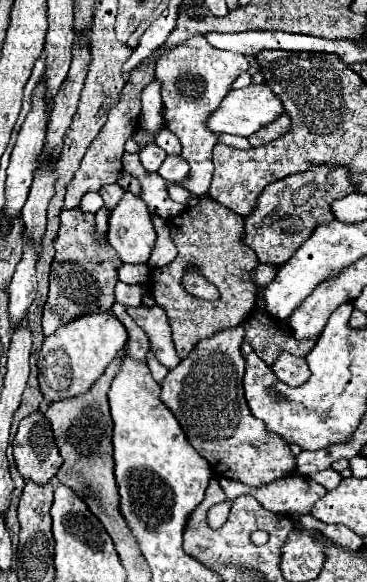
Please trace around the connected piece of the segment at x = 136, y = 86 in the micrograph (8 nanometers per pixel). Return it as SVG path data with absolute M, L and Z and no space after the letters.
M154 64L150 66L142 66L138 70L134 70L130 74L130 80L126 82L124 90L122 90L122 98L120 98L120 104L116 104L110 114L108 114L108 120L106 124L102 126L100 134L92 140L92 144L88 146L82 162L80 162L80 168L78 172L74 174L72 182L68 184L66 188L66 202L64 202L64 208L76 208L80 198L86 194L86 192L98 192L102 186L106 184L114 184L118 180L118 174L122 170L122 156L124 156L124 142L128 138L134 136L136 128L138 128L138 118L140 118L140 94L142 90L154 80Z

